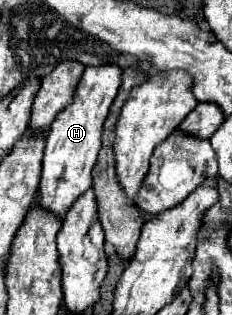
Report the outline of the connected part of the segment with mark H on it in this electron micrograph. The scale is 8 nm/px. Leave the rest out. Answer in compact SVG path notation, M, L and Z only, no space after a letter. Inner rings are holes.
M99 66L97 70L87 68L77 84L73 104L59 112L57 120L51 124L43 156L43 174L37 190L37 204L63 218L75 200L91 188L91 170L97 162L97 152L101 148L101 128L107 118L109 106L121 86L121 70L117 66Z

